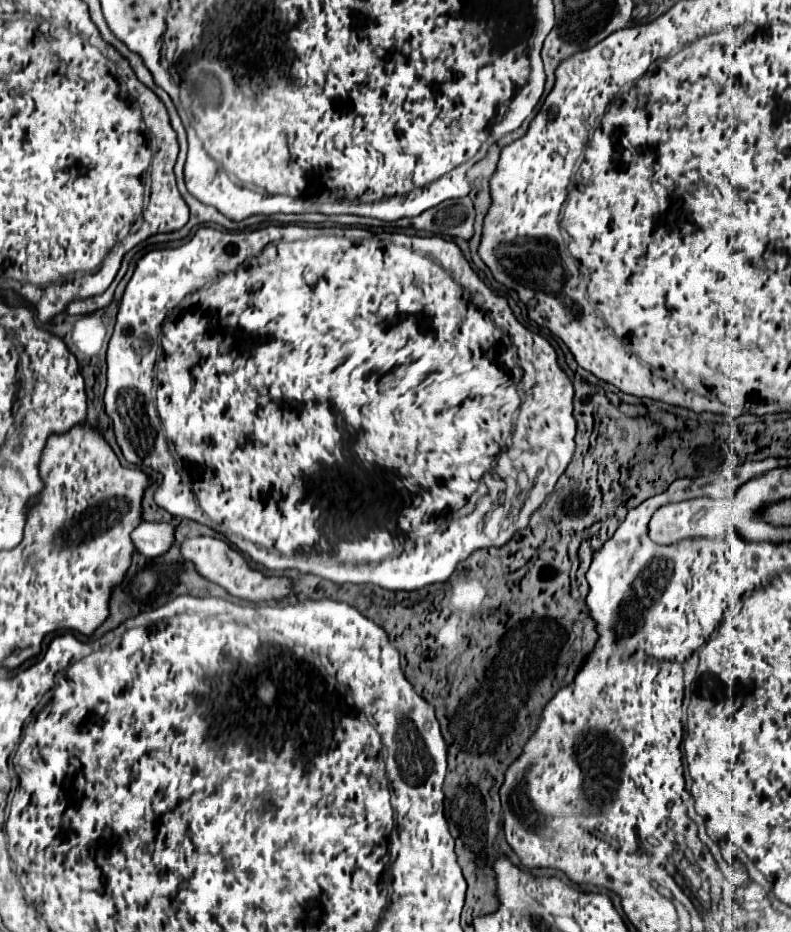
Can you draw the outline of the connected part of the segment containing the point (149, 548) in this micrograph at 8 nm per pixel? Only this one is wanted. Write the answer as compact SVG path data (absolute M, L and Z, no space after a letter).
M141 522L131 532L131 540L137 552L141 552L147 558L155 558L169 550L169 546L173 544L173 526L159 522Z

